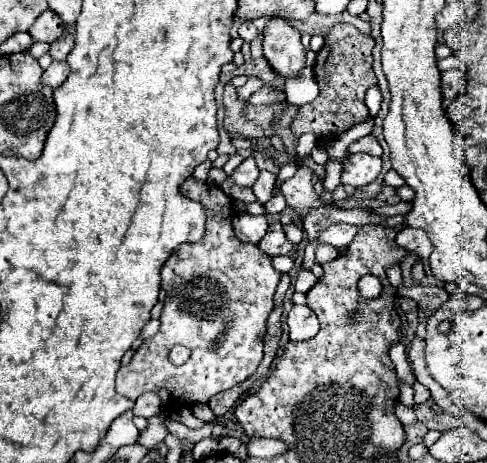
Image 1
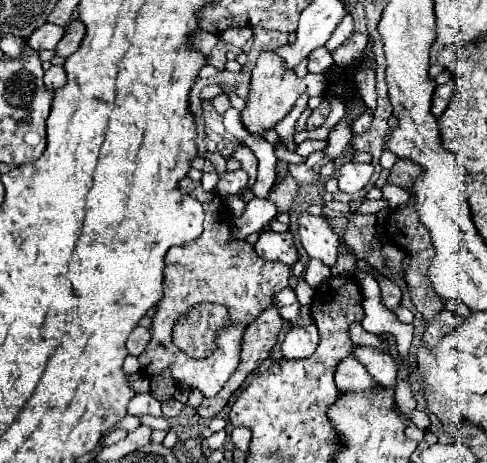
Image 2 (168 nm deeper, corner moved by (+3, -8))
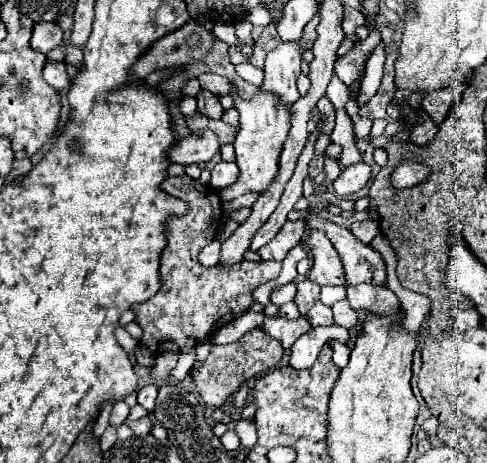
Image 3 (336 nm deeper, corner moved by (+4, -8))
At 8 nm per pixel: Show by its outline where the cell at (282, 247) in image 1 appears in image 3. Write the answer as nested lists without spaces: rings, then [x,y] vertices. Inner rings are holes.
[[[296,220],[296,222],[286,222],[280,232],[268,242],[264,244],[258,254],[262,260],[278,260],[282,262],[284,256],[302,240],[304,236],[304,230],[306,230],[306,220]]]

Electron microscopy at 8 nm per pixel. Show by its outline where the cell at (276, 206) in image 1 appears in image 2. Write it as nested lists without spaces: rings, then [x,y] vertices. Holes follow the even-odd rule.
[[[269,198],[249,200],[245,212],[233,222],[229,240],[245,240],[249,234],[259,232],[275,216],[277,216],[277,208]]]

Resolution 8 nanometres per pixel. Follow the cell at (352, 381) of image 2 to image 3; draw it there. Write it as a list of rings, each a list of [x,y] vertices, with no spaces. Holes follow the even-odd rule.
[[[330,340],[328,344],[332,344],[332,350],[334,350],[334,356],[332,356],[334,364],[336,364],[338,368],[344,368],[350,358],[350,348],[348,348],[346,344],[340,344],[338,340]]]

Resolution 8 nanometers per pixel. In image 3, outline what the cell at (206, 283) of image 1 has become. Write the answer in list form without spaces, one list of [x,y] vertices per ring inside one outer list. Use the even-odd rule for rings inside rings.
[[[186,174],[168,176],[162,182],[162,190],[186,200],[190,204],[190,212],[188,216],[172,220],[166,228],[168,244],[160,256],[162,286],[158,294],[144,304],[132,306],[132,310],[136,312],[136,322],[144,330],[140,344],[150,348],[154,356],[162,352],[184,354],[194,350],[198,344],[210,340],[216,330],[220,330],[234,318],[246,314],[256,304],[252,296],[254,290],[260,284],[274,280],[282,268],[282,262],[264,260],[240,260],[232,266],[218,264],[214,268],[204,268],[198,260],[198,252],[202,252],[202,248],[210,244],[216,238],[216,232],[220,230],[224,218],[220,194],[210,186],[202,186],[198,180],[192,180]]]

